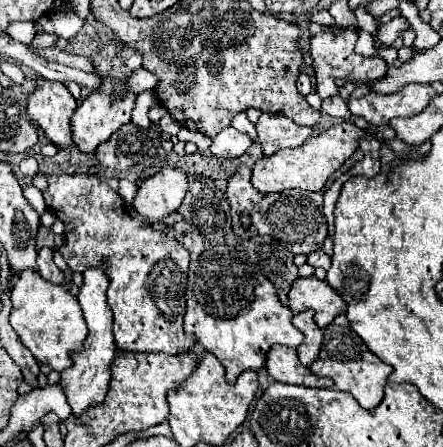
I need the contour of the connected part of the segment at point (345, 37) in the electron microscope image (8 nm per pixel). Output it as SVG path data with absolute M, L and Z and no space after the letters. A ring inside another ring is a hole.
M340 28L338 32L322 30L310 38L310 58L314 60L314 76L316 76L316 94L324 100L338 94L336 80L348 78L350 82L372 82L386 74L386 60L380 56L362 56L354 52L360 30Z

